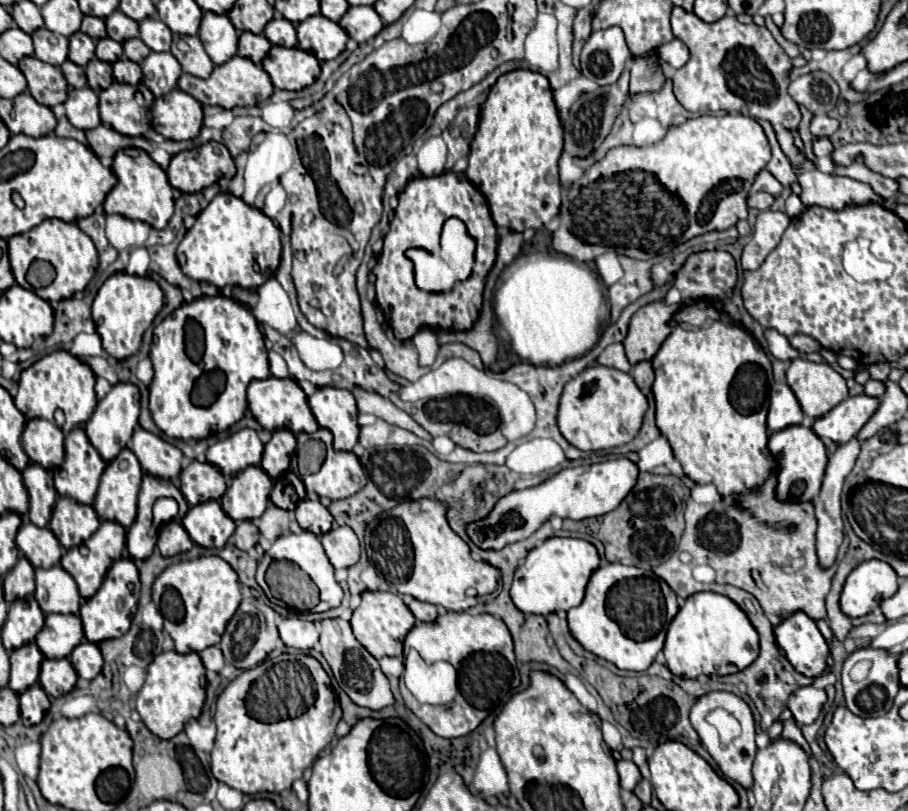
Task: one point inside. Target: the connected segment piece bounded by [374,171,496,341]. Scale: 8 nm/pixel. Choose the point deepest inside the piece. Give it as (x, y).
(427, 202)

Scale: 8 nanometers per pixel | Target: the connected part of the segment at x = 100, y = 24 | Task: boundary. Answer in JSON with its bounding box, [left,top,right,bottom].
[80,15,106,41]

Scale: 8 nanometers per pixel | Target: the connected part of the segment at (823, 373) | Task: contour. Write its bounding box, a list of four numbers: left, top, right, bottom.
[786,359,848,419]

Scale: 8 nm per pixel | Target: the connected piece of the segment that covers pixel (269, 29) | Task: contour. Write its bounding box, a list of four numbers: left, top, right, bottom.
[264,17,298,47]

